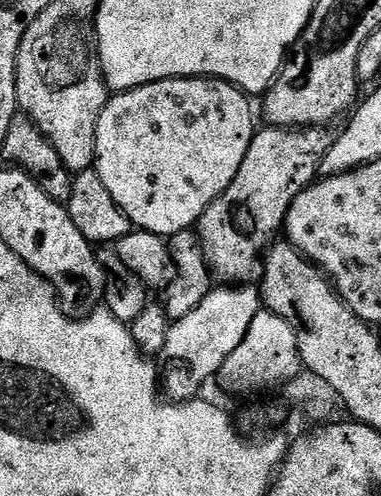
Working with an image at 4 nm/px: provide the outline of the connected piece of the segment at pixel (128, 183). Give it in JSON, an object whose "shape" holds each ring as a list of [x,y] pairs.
{"shape":[[[161,79],[155,83],[149,83],[143,87],[137,87],[131,91],[123,91],[107,98],[106,108],[100,113],[100,121],[96,125],[96,157],[94,158],[94,167],[98,172],[100,181],[104,181],[108,193],[112,193],[112,201],[120,205],[120,209],[130,218],[131,224],[137,230],[147,231],[153,235],[169,237],[189,231],[197,224],[198,218],[232,185],[236,173],[240,173],[240,165],[244,165],[244,153],[248,153],[248,145],[252,145],[256,124],[254,124],[254,111],[250,108],[252,103],[251,96],[246,92],[233,87],[232,84],[226,83],[223,79]]]}

